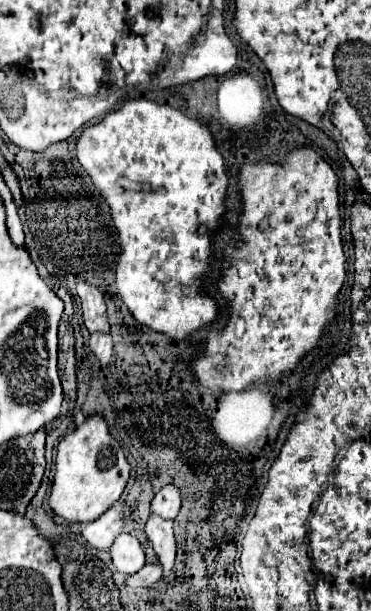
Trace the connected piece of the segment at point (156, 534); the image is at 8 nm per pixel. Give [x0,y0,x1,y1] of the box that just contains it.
[145,515,175,575]

